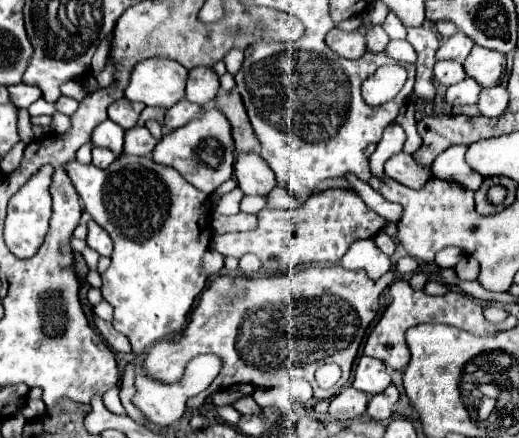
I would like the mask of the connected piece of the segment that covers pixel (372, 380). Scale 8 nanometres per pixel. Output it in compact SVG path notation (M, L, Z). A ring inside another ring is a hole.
M362 356L356 364L354 370L354 380L352 386L368 396L380 394L388 388L390 384L390 376L386 372L386 366L382 362L378 362L376 358L370 356Z

